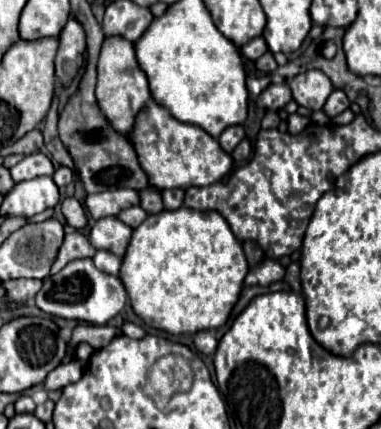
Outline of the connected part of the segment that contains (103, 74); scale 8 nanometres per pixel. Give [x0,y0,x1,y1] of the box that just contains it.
[97,36,151,134]

